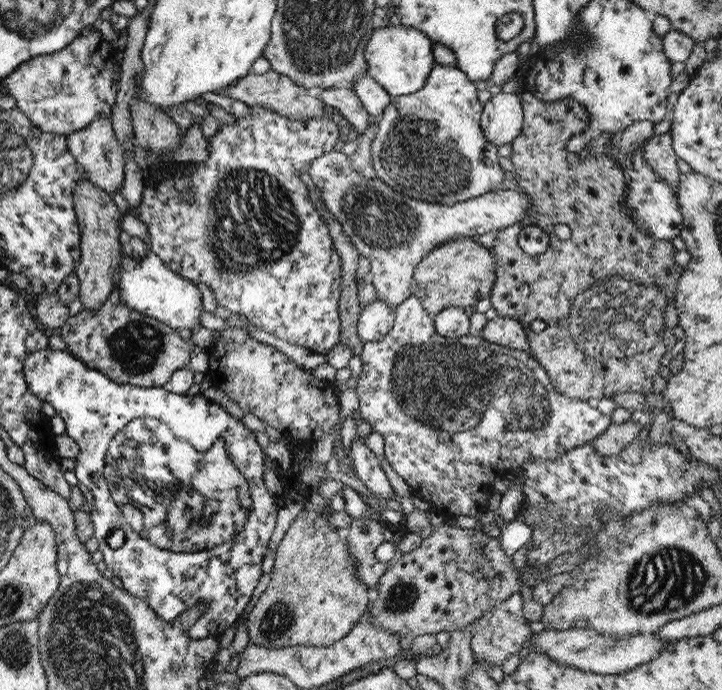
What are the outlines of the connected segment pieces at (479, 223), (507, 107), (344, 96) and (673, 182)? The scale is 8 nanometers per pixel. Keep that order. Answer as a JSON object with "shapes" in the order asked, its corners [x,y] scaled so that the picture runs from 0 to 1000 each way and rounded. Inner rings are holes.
{"shapes":[[[[464,216],[435,229],[425,251],[431,257],[436,272],[442,277],[443,290],[447,291],[452,304],[465,316],[478,342],[489,354],[496,368],[506,371],[510,378],[508,403],[519,416],[522,433],[539,442],[543,451],[551,441],[569,429],[566,413],[575,386],[604,357],[633,345],[661,345],[663,341],[677,336],[677,333],[695,332],[713,325],[716,320],[726,319],[734,309],[733,286],[717,275],[694,274],[691,278],[675,278],[675,281],[666,281],[661,287],[651,287],[623,297],[596,294],[564,286],[561,281],[553,281],[553,278],[542,275],[539,270],[532,268],[522,259],[506,261],[485,239],[482,228],[472,219],[464,219]],[[467,275],[475,281],[475,287],[467,287]]],[[[715,135],[680,138],[669,151],[665,187],[675,206],[686,212],[705,209],[722,188],[724,155]]],[[[486,126],[450,128],[440,142],[447,152],[461,155],[496,194],[501,194],[514,180],[514,170]]],[[[927,191],[914,196],[903,196],[893,203],[889,212],[892,230],[898,241],[914,258],[913,264],[921,264],[935,275],[940,265],[938,226],[931,216],[931,203]]]]}

